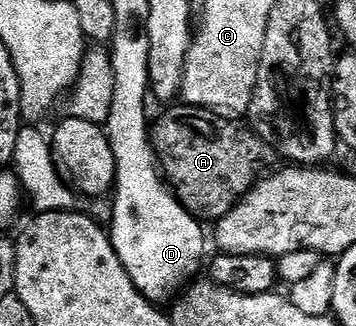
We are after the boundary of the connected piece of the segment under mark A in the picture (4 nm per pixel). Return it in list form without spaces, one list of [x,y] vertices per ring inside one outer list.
[[[177,103],[169,108],[173,107],[174,109],[167,110],[158,121],[156,118],[151,125],[151,140],[153,152],[157,155],[157,164],[164,176],[165,184],[172,189],[178,203],[198,221],[215,223],[220,217],[227,215],[231,207],[239,204],[270,168],[269,144],[258,133],[253,132],[248,124],[240,125],[237,122],[240,120],[230,119],[212,109],[197,109],[184,103]]]

